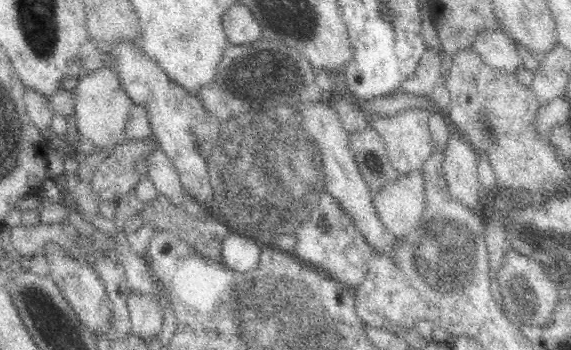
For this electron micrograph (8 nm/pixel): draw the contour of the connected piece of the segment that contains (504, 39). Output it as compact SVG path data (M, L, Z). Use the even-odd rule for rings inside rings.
M503 29L477 31L471 48L488 67L501 72L513 73L521 64L515 41Z

